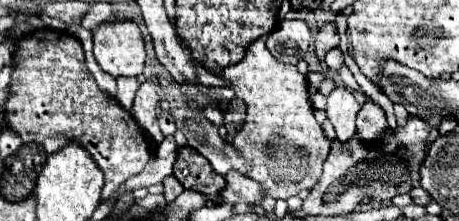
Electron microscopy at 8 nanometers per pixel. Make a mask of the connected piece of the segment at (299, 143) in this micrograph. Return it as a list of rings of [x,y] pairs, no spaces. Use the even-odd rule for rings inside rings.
[[[264,40],[252,42],[244,60],[224,68],[220,78],[230,80],[230,88],[248,104],[246,122],[234,136],[234,148],[248,160],[250,178],[260,182],[270,198],[286,200],[300,194],[300,190],[310,190],[322,174],[330,142],[316,122],[314,108],[308,102],[306,78],[296,66],[274,60]]]

